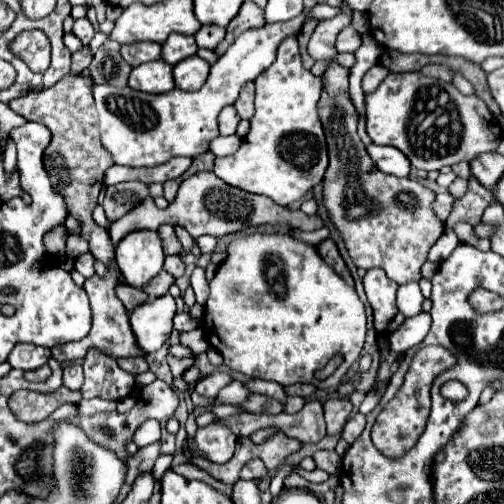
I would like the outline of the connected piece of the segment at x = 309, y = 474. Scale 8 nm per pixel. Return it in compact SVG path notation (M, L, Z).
M296 468L296 472L300 476L304 476L308 482L316 482L316 484L320 484L320 482L326 482L328 480L328 474L324 472L324 470L316 470L313 471L306 471L302 468Z

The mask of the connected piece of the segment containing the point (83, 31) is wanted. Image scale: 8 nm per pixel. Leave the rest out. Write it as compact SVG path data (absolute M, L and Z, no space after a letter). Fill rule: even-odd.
M78 18L78 20L74 20L74 36L80 38L80 42L82 42L84 46L94 38L94 34L96 34L96 30L94 30L94 26L90 24L88 18Z

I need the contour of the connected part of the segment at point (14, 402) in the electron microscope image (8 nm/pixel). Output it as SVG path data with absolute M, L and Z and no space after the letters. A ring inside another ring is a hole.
M60 386L52 394L38 394L30 390L18 390L10 396L8 406L12 414L22 422L42 422L48 418L58 406L66 402L78 402L80 392L72 392L66 386Z

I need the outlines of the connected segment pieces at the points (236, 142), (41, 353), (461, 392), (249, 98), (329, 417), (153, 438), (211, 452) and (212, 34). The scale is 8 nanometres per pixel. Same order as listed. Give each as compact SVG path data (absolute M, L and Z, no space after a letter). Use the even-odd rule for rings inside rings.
M234 134L234 136L218 136L210 142L210 152L214 156L232 156L238 148L240 148L242 140Z
M16 344L8 356L8 364L18 370L36 370L50 360L48 348L38 348L34 344Z
M448 382L448 384L444 384L442 394L444 394L446 398L450 398L450 400L462 400L462 398L466 396L466 388L464 388L464 384Z
M248 82L242 88L242 92L240 92L240 96L238 96L234 106L236 106L236 110L238 110L238 114L242 118L250 120L254 116L254 82Z
M332 398L324 402L324 418L326 418L326 426L328 426L328 434L336 434L344 428L348 416L352 412L352 404L350 400L340 400L340 398Z
M146 420L134 434L134 444L138 448L144 448L154 442L160 442L160 424L156 420Z
M214 420L212 424L198 428L198 434L194 436L194 444L208 462L224 464L234 454L236 436L226 426L222 426L218 420Z
M202 26L202 28L194 34L194 38L196 38L196 44L198 44L200 48L214 50L214 48L222 42L222 38L224 38L224 28L218 28L218 26Z

